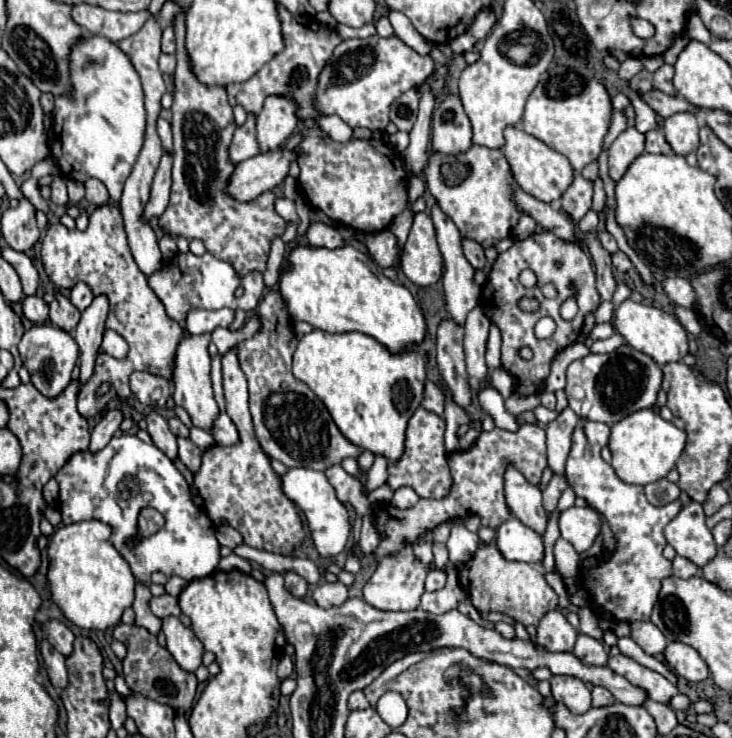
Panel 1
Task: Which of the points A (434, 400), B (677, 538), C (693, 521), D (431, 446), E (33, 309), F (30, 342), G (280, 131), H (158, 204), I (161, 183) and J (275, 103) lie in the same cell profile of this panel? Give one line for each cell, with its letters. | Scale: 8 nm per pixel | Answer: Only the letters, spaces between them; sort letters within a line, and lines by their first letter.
A
B C
D
E
F
G J
H I

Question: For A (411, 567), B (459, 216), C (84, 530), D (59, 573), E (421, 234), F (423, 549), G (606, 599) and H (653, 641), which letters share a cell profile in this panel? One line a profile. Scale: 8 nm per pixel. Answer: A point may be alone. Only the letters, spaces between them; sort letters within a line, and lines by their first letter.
A
B
C D
E
F
G
H

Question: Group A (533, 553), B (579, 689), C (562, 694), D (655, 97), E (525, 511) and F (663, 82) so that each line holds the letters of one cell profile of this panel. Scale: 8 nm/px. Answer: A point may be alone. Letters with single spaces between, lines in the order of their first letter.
A
B C
D
E
F

